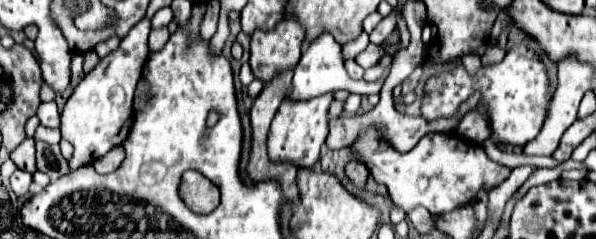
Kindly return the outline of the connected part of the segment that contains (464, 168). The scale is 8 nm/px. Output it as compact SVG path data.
M376 129L364 131L352 145L356 159L366 163L374 179L386 185L396 207L410 213L416 207L426 207L432 215L444 215L456 207L470 205L482 189L500 185L510 175L510 167L492 161L484 147L460 139L456 133L428 133L408 151L398 153L386 141L380 141Z

